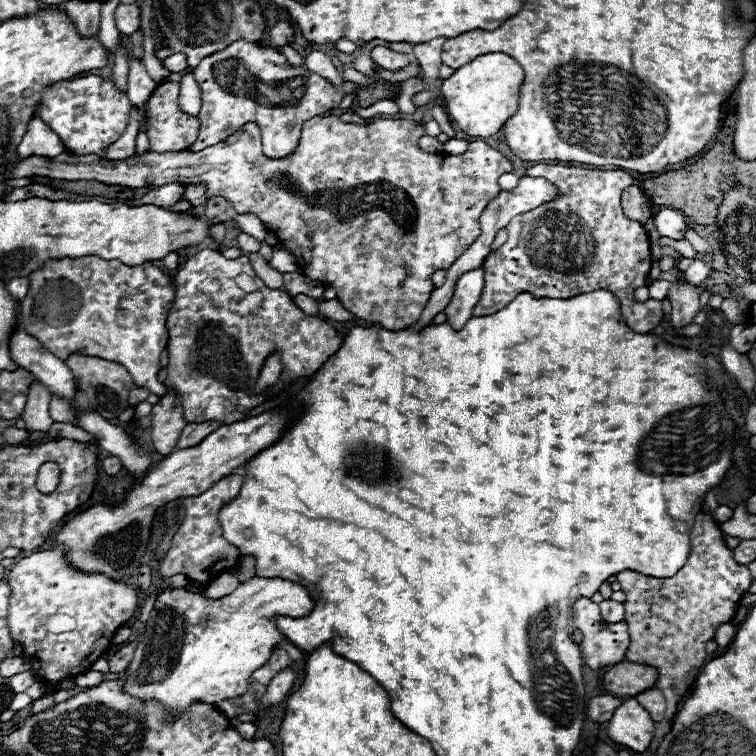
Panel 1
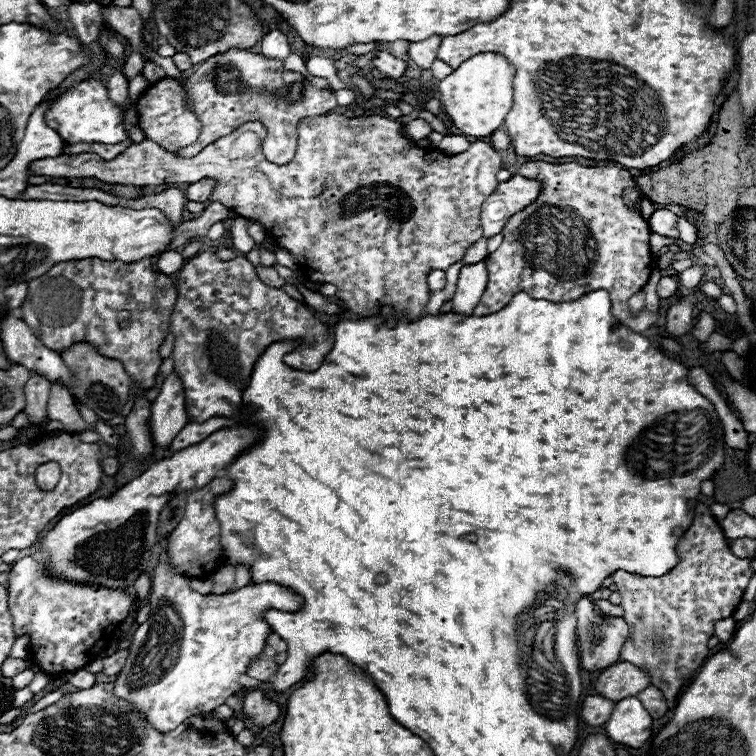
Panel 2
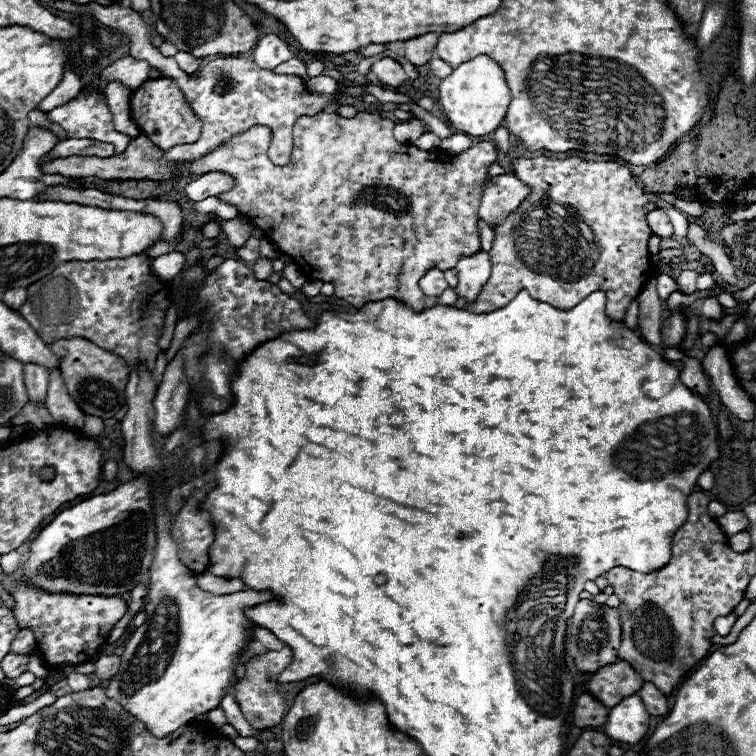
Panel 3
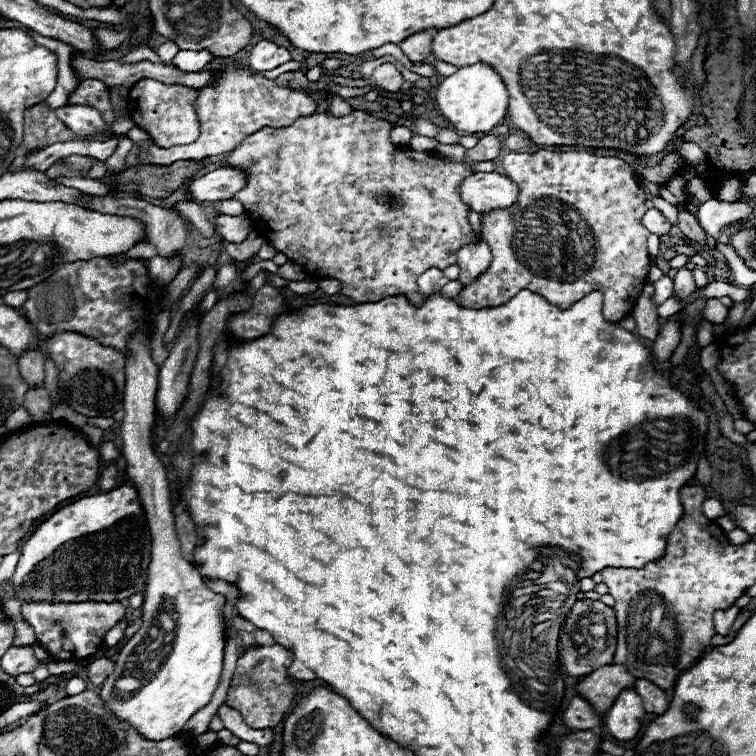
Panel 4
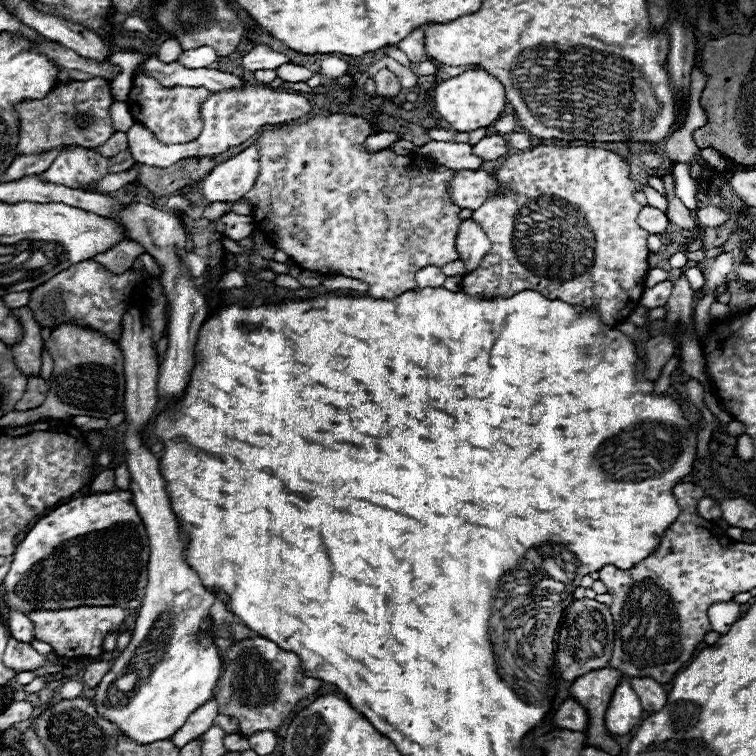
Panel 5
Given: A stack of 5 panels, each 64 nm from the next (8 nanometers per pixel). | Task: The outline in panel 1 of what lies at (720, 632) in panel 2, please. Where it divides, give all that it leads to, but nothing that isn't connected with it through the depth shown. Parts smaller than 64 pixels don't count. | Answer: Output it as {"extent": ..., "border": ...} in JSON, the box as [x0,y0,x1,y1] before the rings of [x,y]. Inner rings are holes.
{"extent":[716,622,736,646],"border":[[[724,622],[724,624],[720,624],[718,626],[718,630],[716,630],[716,642],[718,642],[718,646],[728,646],[730,642],[732,642],[732,638],[734,638],[734,634],[736,634],[736,626],[734,624],[730,624],[730,622]]]}

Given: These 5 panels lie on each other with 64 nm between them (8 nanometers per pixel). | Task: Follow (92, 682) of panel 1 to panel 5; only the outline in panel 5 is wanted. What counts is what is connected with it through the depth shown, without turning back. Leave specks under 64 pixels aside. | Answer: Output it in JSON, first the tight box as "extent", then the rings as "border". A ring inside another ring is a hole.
{"extent":[60,680,84,700],"border":[[[70,680],[70,682],[66,682],[66,684],[62,686],[62,690],[60,690],[60,698],[62,698],[62,700],[72,700],[72,698],[76,698],[76,696],[82,694],[82,688],[84,688],[82,682],[74,682],[74,680]]]}

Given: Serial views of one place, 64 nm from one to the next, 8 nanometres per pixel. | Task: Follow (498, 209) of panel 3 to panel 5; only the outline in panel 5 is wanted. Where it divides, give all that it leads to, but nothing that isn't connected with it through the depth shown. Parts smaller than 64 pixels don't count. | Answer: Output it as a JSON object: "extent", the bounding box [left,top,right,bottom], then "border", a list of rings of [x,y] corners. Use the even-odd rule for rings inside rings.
{"extent":[448,170,498,210],"border":[[[456,170],[454,178],[448,182],[448,194],[450,200],[460,206],[460,208],[468,208],[468,210],[478,210],[488,192],[496,190],[498,182],[494,178],[490,178],[484,170]]]}

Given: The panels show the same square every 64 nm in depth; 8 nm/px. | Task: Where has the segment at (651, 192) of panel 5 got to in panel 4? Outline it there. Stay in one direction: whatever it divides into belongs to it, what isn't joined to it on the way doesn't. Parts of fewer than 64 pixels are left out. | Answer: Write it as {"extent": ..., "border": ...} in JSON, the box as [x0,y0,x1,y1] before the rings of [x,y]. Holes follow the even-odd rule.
{"extent":[650,196,676,224],"border":[[[650,196],[650,202],[652,202],[652,206],[656,206],[672,224],[676,224],[676,208],[674,208],[670,202],[666,202],[666,200],[660,198],[660,196]]]}

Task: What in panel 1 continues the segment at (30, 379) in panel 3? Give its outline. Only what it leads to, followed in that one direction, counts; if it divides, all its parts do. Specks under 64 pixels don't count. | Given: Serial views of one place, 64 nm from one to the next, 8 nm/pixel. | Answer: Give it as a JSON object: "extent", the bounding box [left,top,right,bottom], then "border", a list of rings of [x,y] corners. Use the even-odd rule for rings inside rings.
{"extent":[22,380,52,432],"border":[[[34,380],[28,390],[28,402],[22,412],[22,420],[26,422],[28,430],[38,430],[38,432],[48,432],[52,426],[52,418],[48,414],[48,404],[50,404],[50,392],[48,388],[40,382]]]}

